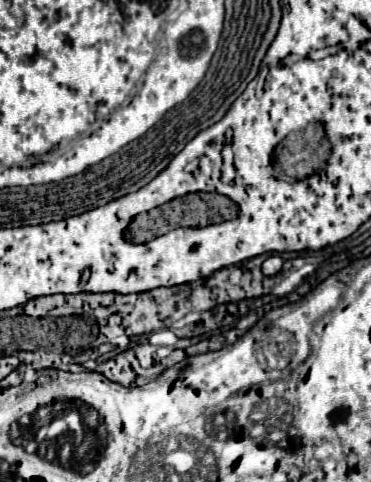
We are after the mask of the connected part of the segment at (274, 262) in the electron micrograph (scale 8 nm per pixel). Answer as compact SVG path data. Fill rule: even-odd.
M270 256L270 258L266 258L264 264L262 264L262 272L264 272L266 276L276 276L276 274L280 272L282 264L284 264L284 262L282 262L280 256Z

